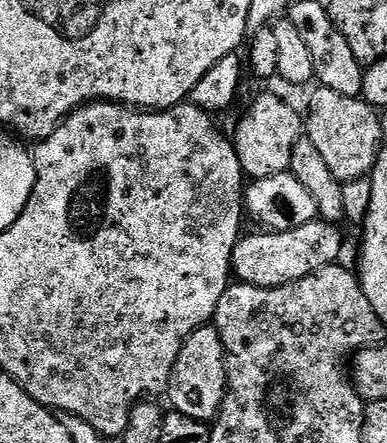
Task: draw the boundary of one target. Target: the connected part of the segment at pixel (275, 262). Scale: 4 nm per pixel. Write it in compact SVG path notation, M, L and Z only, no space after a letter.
M316 218L298 229L268 231L264 235L248 235L236 242L232 254L232 275L239 282L255 287L281 287L298 281L323 267L333 266L344 247L344 235L335 223L325 223Z

